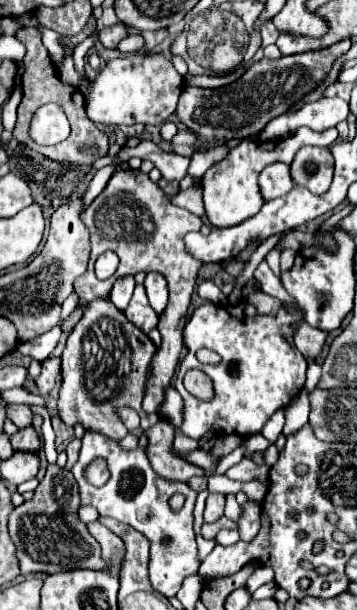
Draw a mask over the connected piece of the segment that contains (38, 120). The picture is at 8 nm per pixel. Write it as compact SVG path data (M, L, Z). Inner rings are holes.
M56 103L42 105L32 117L32 127L30 127L30 137L38 145L56 145L64 141L70 133L70 125L62 109L58 109Z

